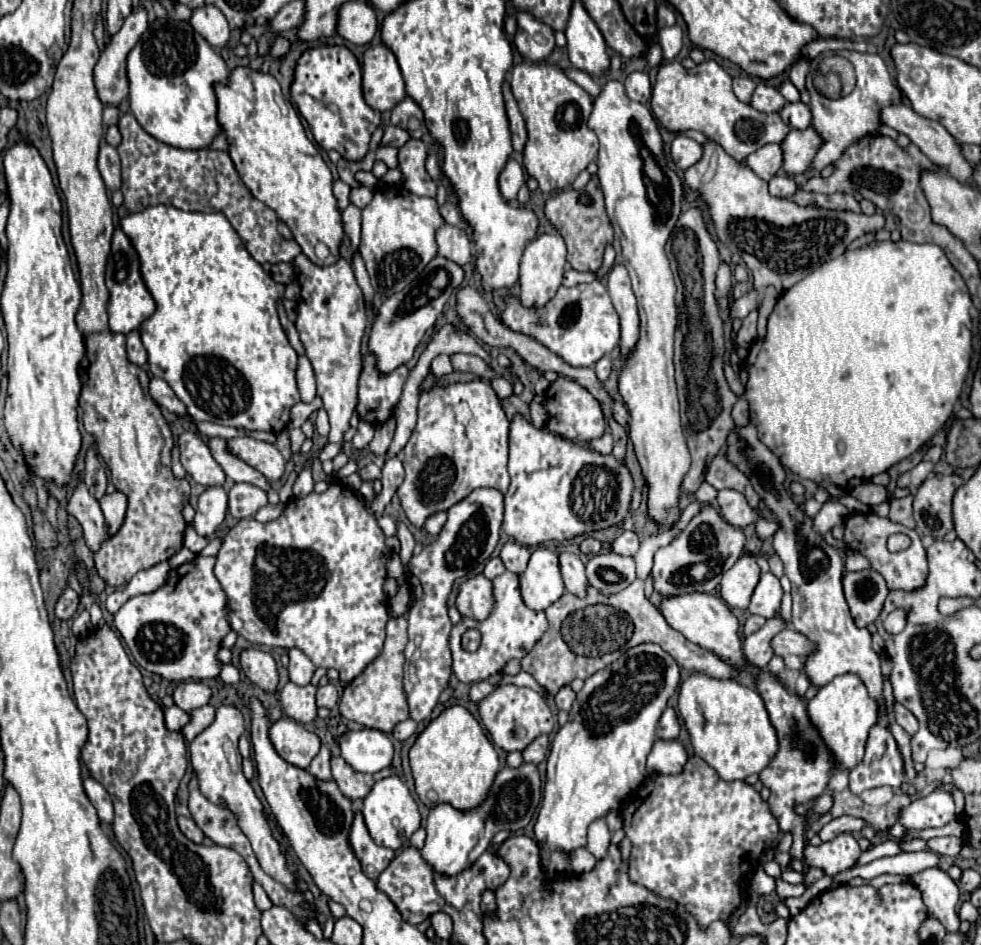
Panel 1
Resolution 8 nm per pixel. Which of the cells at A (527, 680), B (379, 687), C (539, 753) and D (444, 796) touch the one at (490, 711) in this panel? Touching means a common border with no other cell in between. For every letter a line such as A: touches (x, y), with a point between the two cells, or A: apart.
A: touches (525, 686)
B: apart
C: touches (535, 738)
D: touches (494, 745)

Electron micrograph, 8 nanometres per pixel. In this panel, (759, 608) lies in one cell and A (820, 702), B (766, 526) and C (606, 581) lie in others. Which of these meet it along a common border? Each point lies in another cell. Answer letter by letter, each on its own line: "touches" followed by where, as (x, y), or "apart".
A: apart
B: apart
C: apart

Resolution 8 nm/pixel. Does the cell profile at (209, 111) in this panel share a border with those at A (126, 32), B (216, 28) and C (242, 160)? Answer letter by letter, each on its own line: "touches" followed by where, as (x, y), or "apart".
A: touches (125, 62)
B: touches (202, 36)
C: touches (216, 99)

